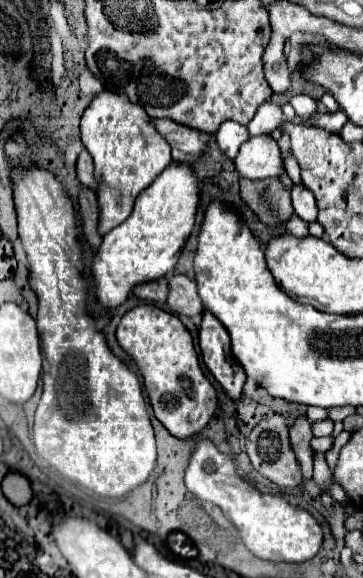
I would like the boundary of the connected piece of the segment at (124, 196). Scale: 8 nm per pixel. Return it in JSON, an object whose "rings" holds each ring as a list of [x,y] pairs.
{"rings":[[[102,89],[94,95],[92,103],[82,115],[80,133],[84,147],[94,159],[94,175],[100,181],[98,205],[100,205],[100,233],[108,233],[120,225],[134,207],[134,199],[144,191],[172,161],[170,145],[154,129],[152,119],[140,105],[128,101],[118,93]]]}

